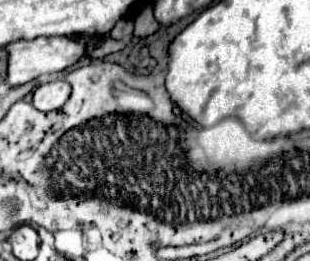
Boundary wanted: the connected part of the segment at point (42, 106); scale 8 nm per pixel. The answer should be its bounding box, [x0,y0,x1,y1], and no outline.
[33,80,71,112]

